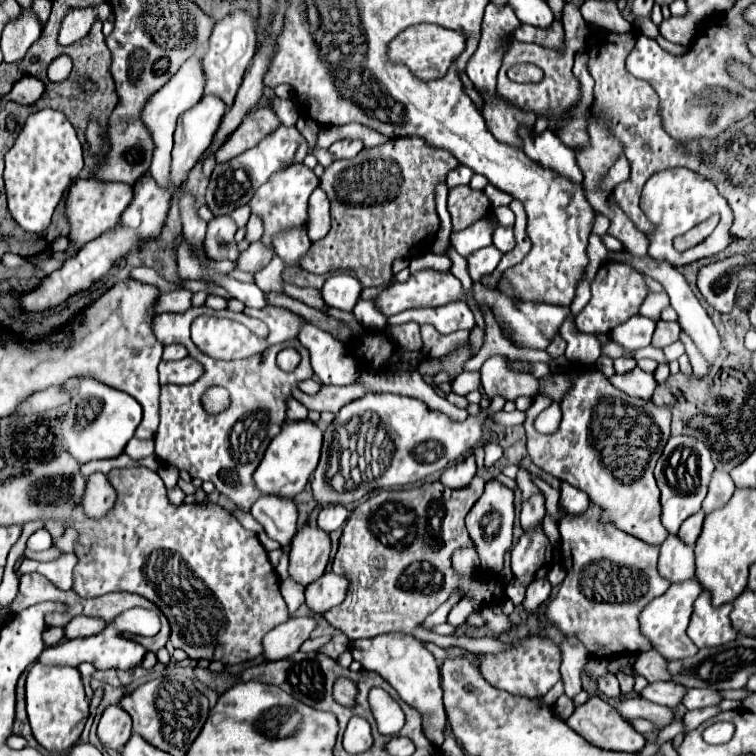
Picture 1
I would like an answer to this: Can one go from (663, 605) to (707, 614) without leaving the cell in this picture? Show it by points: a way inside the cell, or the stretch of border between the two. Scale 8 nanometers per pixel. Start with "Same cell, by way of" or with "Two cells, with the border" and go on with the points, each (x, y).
Two cells, with the border (699, 649), (688, 636), (687, 629), (693, 614), (694, 602), (704, 590)

